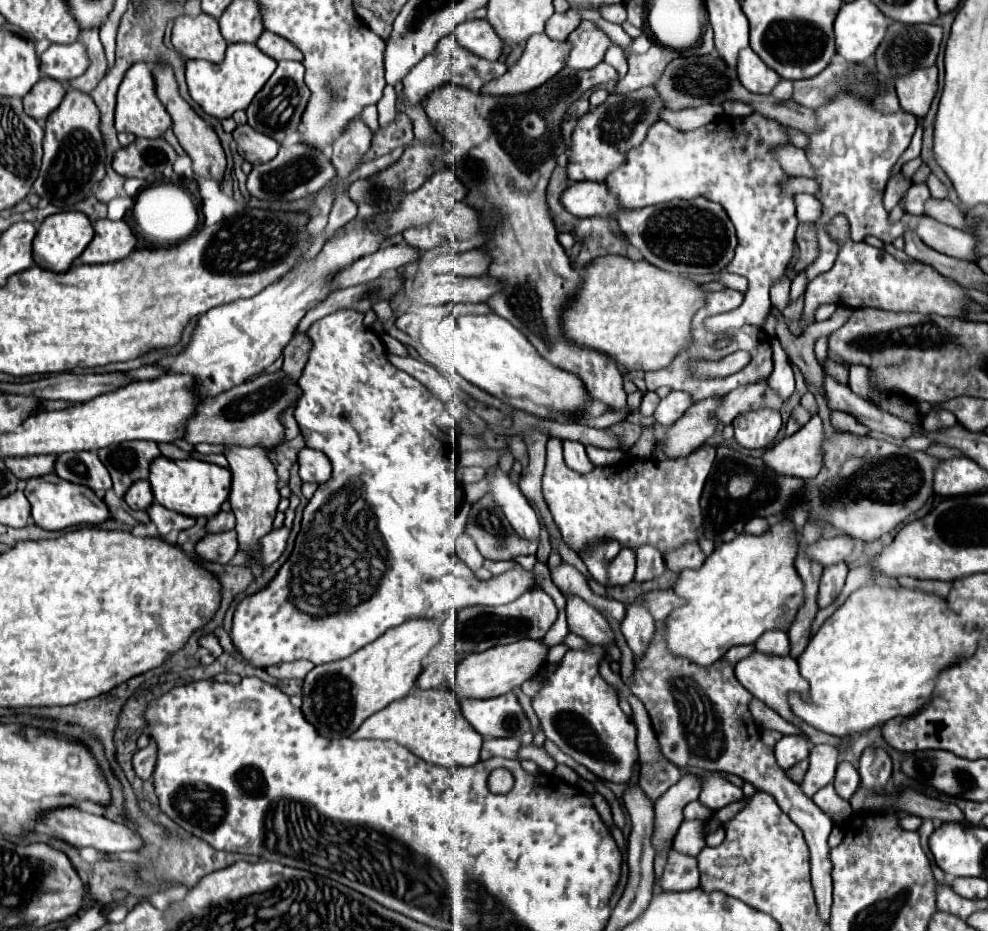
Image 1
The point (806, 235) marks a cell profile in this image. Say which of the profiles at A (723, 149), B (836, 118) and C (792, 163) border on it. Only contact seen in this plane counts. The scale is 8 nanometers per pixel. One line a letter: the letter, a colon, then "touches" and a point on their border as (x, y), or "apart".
A: touches (795, 233)
B: touches (817, 247)
C: apart

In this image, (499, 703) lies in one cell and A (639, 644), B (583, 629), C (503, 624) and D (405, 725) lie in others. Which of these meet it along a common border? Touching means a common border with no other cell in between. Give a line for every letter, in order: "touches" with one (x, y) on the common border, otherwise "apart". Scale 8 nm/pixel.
A: apart
B: apart
C: apart
D: touches (468, 720)

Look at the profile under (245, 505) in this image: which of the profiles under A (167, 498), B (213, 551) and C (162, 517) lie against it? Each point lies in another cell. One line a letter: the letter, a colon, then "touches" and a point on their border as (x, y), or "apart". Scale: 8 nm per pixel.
A: touches (230, 483)
B: touches (237, 539)
C: apart

